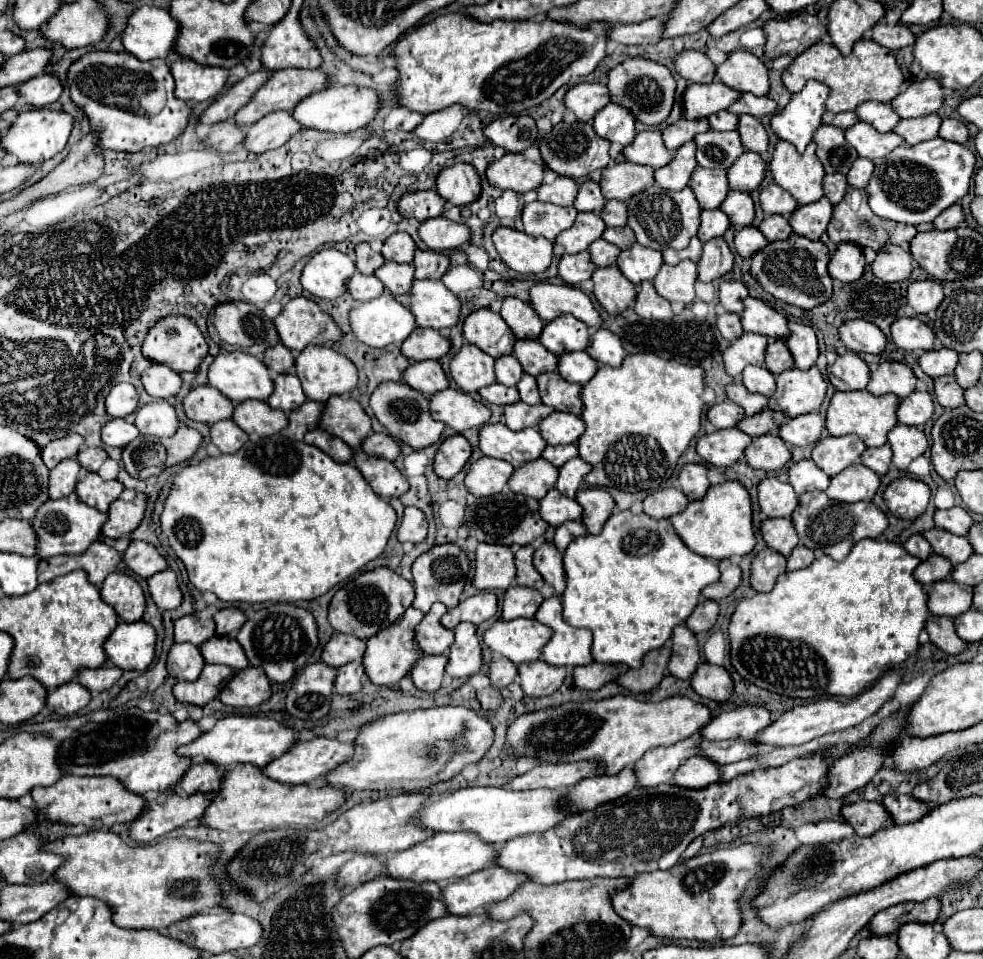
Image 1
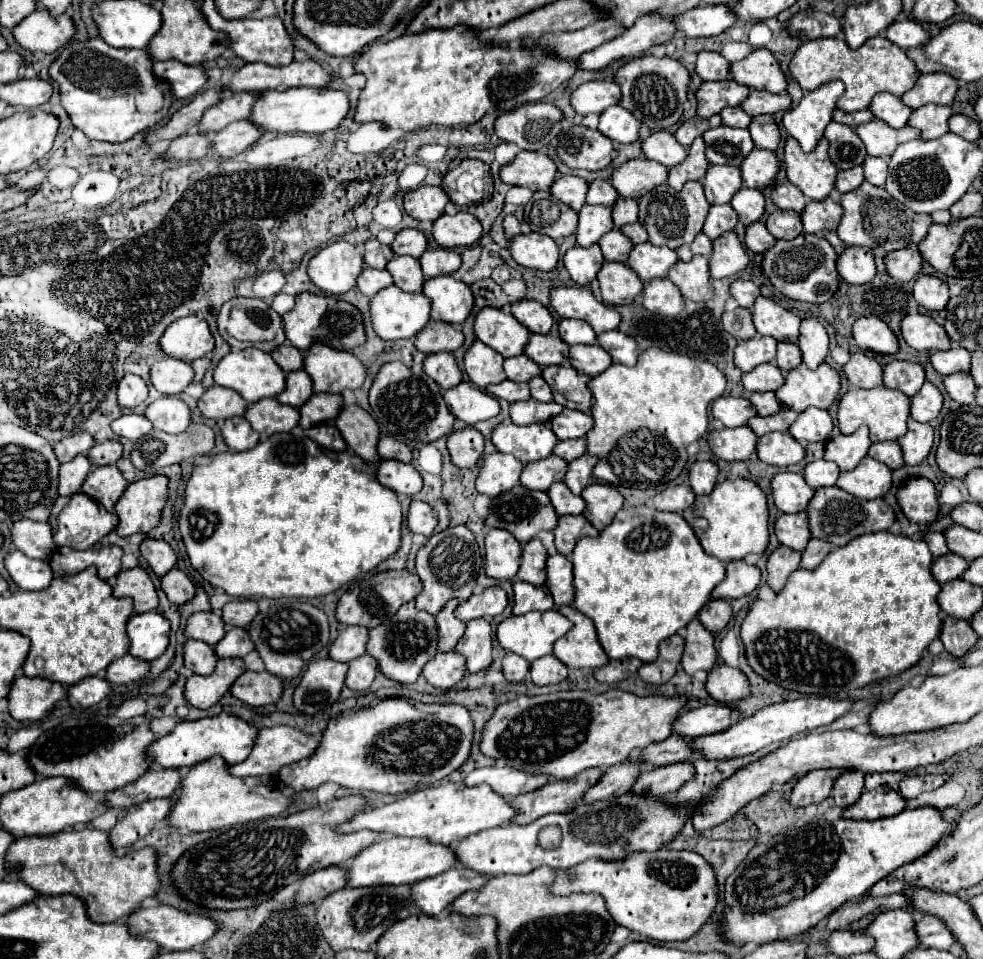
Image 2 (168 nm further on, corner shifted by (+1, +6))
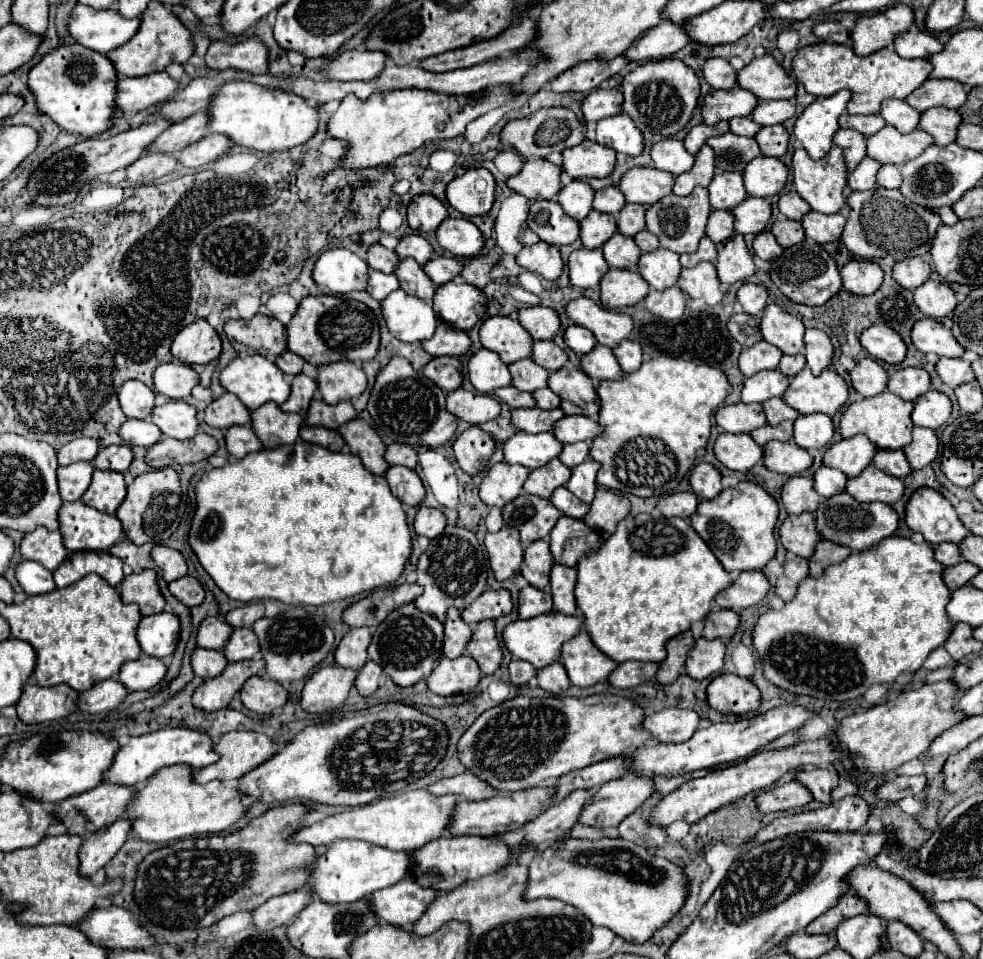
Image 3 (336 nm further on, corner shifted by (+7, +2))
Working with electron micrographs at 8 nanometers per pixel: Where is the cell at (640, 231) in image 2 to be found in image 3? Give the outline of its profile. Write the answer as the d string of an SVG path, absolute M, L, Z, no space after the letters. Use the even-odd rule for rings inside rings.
M648 230L638 232L638 236L634 236L634 242L638 244L638 248L642 252L654 252L654 250L658 250L658 238L654 234L650 234Z

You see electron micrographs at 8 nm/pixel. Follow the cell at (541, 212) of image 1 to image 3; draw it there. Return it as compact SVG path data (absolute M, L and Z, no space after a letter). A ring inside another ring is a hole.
M538 200L530 204L528 228L540 236L540 240L552 246L564 246L578 240L578 222L572 220L558 202Z

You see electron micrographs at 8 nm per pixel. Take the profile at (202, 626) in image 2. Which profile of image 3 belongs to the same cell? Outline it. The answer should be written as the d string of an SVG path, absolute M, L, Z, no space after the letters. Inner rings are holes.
M208 616L202 620L202 624L198 628L196 644L200 648L222 650L230 634L232 634L230 624L226 624L224 620L220 620L216 616Z

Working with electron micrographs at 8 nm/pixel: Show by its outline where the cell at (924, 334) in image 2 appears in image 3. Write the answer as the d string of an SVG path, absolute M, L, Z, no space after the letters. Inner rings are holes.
M932 318L918 320L912 328L912 344L924 354L938 354L948 358L962 356L962 346L954 340L952 332Z

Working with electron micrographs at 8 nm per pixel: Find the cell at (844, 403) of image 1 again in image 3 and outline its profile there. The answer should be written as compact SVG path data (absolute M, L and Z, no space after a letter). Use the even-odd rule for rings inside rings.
M888 390L874 396L874 398L864 398L860 402L852 402L846 408L846 412L842 414L840 434L842 434L842 438L866 434L870 438L870 442L876 444L876 448L890 448L890 450L904 448L906 444L912 442L912 434L910 434L910 430L912 430L912 420L910 420L912 408L914 408L912 402L906 402Z

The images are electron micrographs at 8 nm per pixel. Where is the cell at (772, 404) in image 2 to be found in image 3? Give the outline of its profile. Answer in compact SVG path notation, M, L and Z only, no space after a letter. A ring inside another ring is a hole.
M782 398L766 400L766 402L762 402L762 408L766 412L766 422L770 426L776 426L782 420L796 420L798 418L798 412L794 408L790 408L788 404L784 404Z

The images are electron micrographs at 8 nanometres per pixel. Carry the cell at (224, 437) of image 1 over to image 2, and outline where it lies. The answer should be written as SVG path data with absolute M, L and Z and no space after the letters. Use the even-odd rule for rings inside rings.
M228 418L222 422L222 436L230 450L250 450L258 444L260 436L252 430L246 418Z

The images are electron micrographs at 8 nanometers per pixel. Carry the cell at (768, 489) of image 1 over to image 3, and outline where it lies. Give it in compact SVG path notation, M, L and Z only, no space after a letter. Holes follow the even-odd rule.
M792 476L782 486L782 504L788 514L814 512L818 508L818 502L820 502L820 496L814 490L812 478Z

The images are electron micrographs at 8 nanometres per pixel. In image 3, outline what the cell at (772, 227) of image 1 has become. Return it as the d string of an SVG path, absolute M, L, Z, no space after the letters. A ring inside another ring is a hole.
M778 218L772 224L770 232L776 236L776 240L778 240L778 244L782 248L790 248L790 246L798 244L800 240L804 240L804 228L802 228L802 224L796 222L796 220L790 220L790 218Z

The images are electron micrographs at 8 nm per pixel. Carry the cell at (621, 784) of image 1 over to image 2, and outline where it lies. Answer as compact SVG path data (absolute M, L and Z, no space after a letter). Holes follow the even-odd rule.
M588 768L570 780L552 780L534 792L520 794L510 800L516 808L512 824L528 824L552 812L566 812L576 806L576 800L600 780L600 770Z

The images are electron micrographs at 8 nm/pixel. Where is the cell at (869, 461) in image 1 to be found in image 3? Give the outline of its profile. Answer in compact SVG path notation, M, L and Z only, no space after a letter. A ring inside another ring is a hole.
M878 450L874 454L872 464L876 468L880 468L882 472L886 472L890 476L896 476L896 478L904 478L912 472L912 468L910 468L902 450Z

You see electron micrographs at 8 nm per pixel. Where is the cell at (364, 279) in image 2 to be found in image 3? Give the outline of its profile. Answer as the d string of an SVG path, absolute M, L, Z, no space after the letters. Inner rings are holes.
M372 270L370 272L370 278L368 278L368 286L366 286L366 292L376 298L376 300L384 300L390 292L398 290L398 278L394 274L382 274L378 270Z

